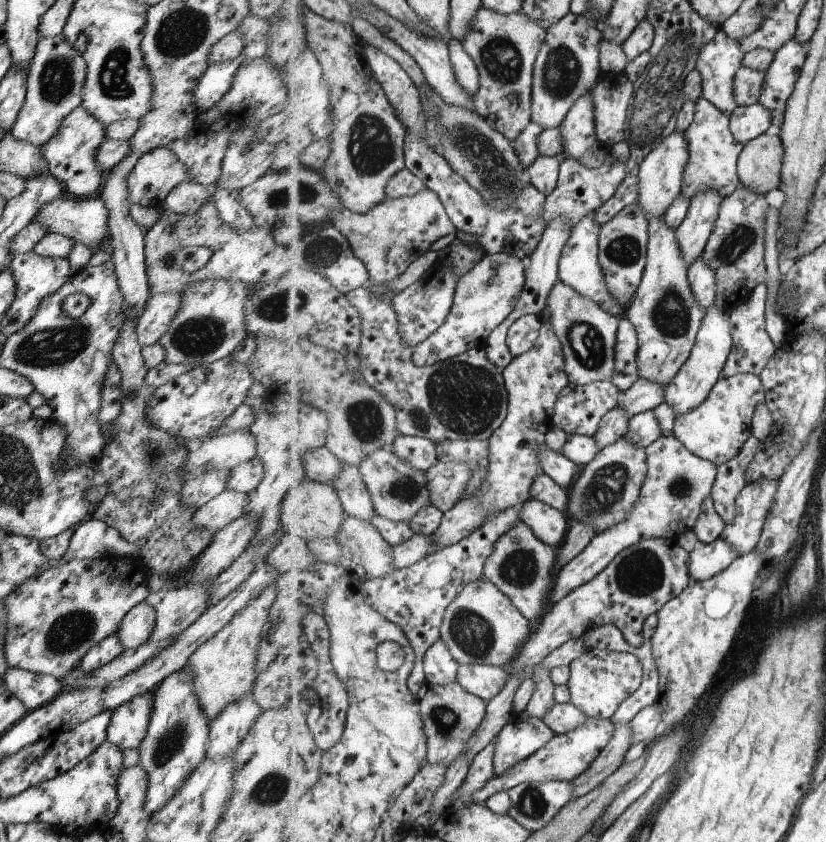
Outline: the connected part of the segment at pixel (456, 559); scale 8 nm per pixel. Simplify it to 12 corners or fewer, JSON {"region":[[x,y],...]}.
{"region":[[499,511],[461,542],[357,588],[417,654],[408,688],[449,606],[485,578],[497,540],[523,521]]}

